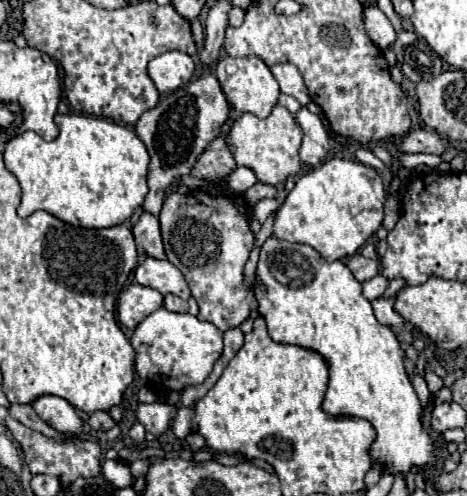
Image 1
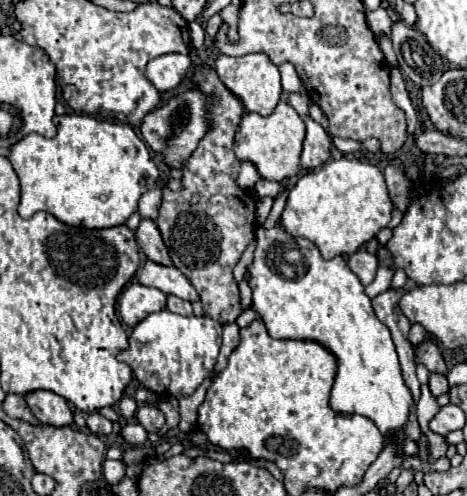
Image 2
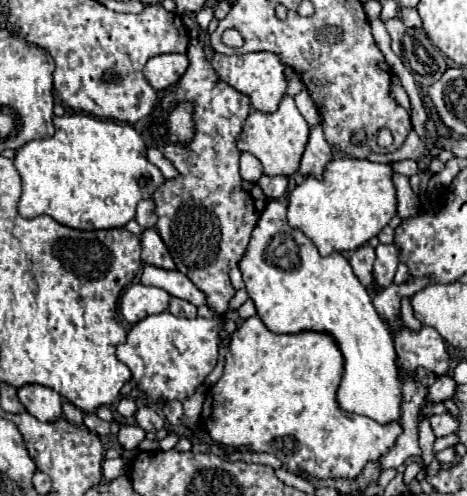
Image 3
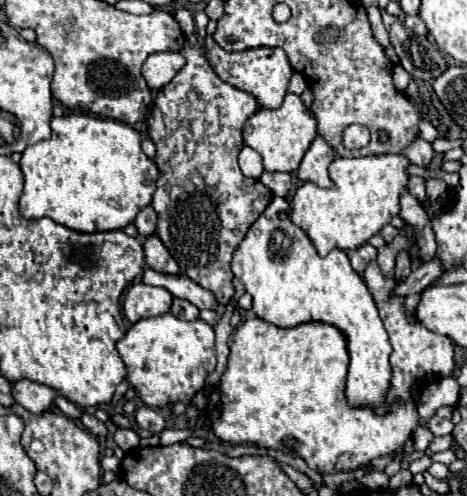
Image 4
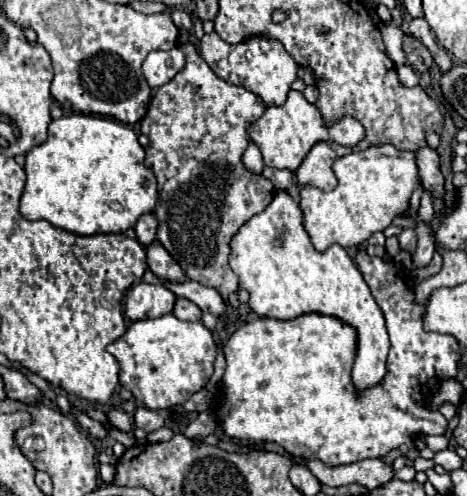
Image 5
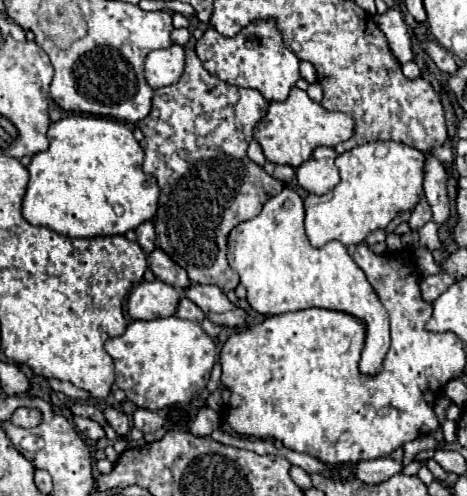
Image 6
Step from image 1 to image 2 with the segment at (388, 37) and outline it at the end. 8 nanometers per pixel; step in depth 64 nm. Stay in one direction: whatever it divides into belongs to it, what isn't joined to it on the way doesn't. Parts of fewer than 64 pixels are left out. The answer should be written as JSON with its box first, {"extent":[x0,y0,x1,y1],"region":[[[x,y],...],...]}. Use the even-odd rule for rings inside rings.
{"extent":[366,6,392,36],"region":[[[380,6],[380,8],[378,8],[378,10],[374,10],[374,12],[368,12],[368,14],[366,14],[366,20],[368,20],[368,26],[372,28],[372,32],[374,32],[374,34],[384,32],[384,34],[388,34],[388,36],[390,36],[392,20],[390,20],[390,16],[388,16],[388,12],[386,12],[386,8],[384,8],[384,6]]]}

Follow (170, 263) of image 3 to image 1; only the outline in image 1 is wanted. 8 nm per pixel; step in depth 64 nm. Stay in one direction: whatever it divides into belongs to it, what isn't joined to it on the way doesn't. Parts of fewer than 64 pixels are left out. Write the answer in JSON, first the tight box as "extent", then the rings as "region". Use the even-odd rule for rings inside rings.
{"extent":[132,212,166,260],"region":[[[144,212],[140,216],[140,220],[132,226],[132,232],[134,232],[134,238],[136,238],[136,244],[152,258],[158,258],[158,260],[164,260],[166,254],[164,254],[164,246],[162,246],[162,238],[160,238],[160,224],[158,224],[158,218]]]}

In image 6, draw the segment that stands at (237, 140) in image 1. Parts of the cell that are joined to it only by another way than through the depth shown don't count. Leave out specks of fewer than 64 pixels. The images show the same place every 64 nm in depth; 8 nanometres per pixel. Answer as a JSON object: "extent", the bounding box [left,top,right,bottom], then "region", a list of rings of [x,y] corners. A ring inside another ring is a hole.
{"extent":[254,88,354,168],"region":[[[292,88],[290,96],[284,102],[270,102],[268,114],[256,124],[254,138],[264,150],[266,160],[274,164],[288,164],[298,168],[312,158],[312,152],[318,146],[330,146],[348,140],[354,134],[354,120],[344,112],[328,112],[318,102],[310,100],[308,94],[300,88]]]}

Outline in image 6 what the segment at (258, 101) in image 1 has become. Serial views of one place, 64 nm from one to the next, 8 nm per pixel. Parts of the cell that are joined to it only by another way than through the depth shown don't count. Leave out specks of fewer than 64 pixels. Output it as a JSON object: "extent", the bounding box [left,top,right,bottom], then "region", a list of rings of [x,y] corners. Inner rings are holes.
{"extent":[196,20,300,102],"region":[[[256,20],[256,24],[248,24],[236,36],[224,38],[212,26],[204,32],[204,36],[196,42],[196,54],[204,68],[234,86],[254,88],[258,90],[268,102],[282,102],[288,98],[290,88],[300,78],[300,60],[292,50],[284,46],[284,40],[276,28],[274,20]]]}

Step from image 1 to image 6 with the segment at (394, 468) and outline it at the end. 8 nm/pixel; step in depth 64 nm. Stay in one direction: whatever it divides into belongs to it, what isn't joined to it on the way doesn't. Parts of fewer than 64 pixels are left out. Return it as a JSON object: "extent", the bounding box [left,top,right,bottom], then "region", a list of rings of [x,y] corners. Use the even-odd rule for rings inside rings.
{"extent":[228,188,390,374],"region":[[[284,188],[278,196],[272,196],[262,212],[246,222],[240,222],[228,236],[228,262],[230,266],[238,272],[242,286],[248,292],[248,302],[250,306],[264,314],[264,316],[274,316],[274,314],[284,314],[284,312],[294,312],[294,310],[304,310],[304,308],[328,308],[328,310],[342,310],[366,324],[366,346],[362,352],[360,360],[360,372],[364,374],[376,374],[382,366],[382,360],[388,352],[390,346],[390,328],[388,328],[388,312],[380,304],[380,298],[376,296],[376,290],[368,282],[366,274],[358,268],[358,264],[348,256],[346,246],[340,244],[338,240],[330,240],[322,248],[312,248],[312,244],[306,238],[304,232],[304,200],[302,196],[292,190]]]}

